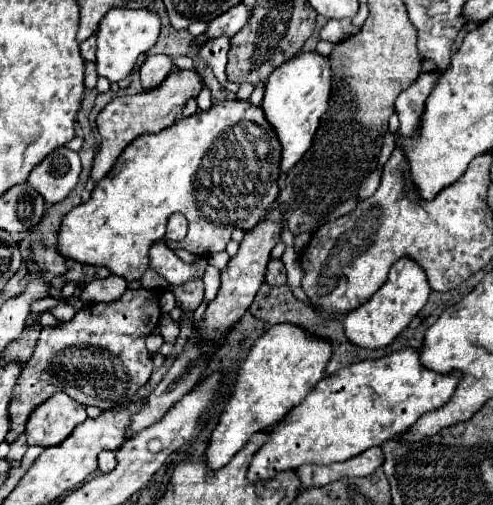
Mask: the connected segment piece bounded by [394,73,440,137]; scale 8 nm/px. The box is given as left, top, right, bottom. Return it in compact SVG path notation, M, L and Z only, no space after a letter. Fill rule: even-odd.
M422 73L408 89L404 89L396 97L394 107L400 117L400 135L408 137L418 129L420 117L424 111L424 103L438 77L440 77L440 73Z

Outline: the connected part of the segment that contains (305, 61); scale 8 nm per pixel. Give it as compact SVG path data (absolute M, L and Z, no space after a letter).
M314 51L286 61L268 77L262 111L268 117L268 123L272 123L272 127L276 129L276 137L280 137L280 173L288 173L288 169L292 169L292 165L296 165L300 157L310 149L314 133L320 125L320 117L328 109L330 85L332 73L328 57L322 57Z

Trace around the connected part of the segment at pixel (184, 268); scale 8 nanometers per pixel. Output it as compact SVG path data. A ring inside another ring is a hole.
M164 241L154 243L150 249L150 267L166 277L170 285L184 285L186 281L200 279L206 271L206 265L206 259L198 259L194 263L180 261Z

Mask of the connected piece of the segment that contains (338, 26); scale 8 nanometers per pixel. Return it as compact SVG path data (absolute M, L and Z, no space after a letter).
M330 19L322 29L320 29L320 39L322 41L330 41L330 43L340 43L346 37L352 37L354 33L358 33L362 27L354 27L354 25L342 25L342 21L338 19Z

